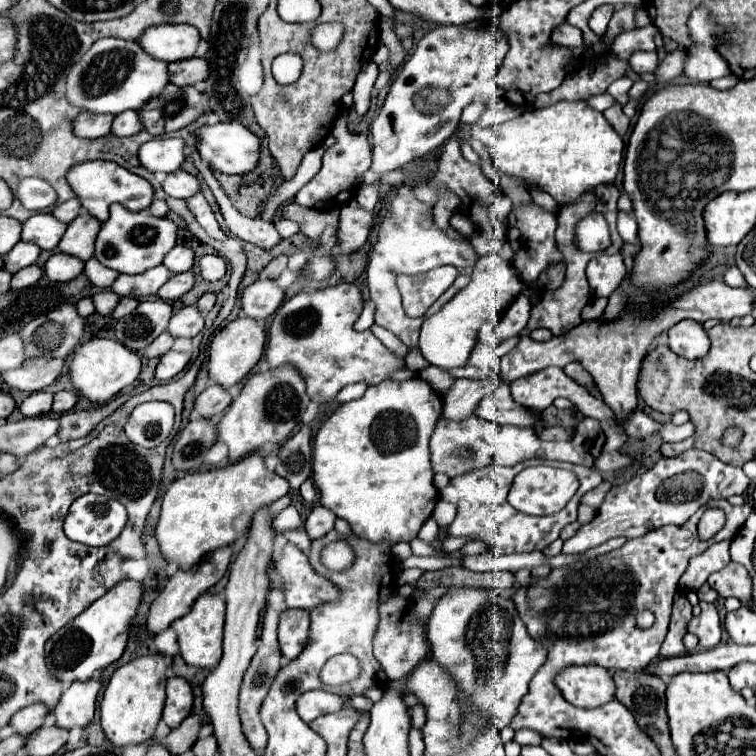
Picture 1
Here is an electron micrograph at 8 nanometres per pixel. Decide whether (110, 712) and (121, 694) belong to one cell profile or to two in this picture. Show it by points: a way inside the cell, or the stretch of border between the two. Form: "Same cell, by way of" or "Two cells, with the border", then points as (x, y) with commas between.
Same cell, by way of (119, 703)

